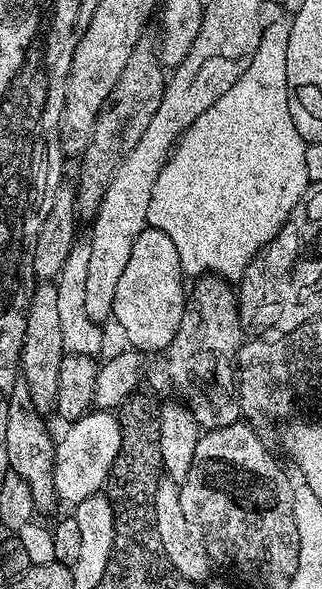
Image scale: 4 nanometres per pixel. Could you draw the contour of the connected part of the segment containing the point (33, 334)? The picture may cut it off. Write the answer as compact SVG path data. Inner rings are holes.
M42 280L35 285L26 317L26 331L22 345L20 378L28 384L28 392L32 392L32 404L36 404L36 408L43 412L54 410L60 360L64 353L64 340L60 336L60 311L56 301L57 291L57 285L50 280Z

